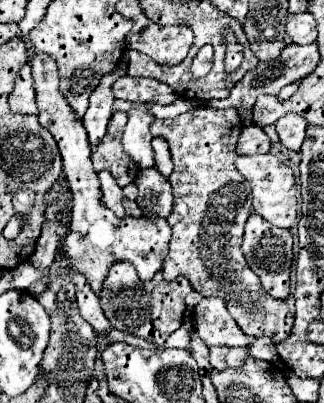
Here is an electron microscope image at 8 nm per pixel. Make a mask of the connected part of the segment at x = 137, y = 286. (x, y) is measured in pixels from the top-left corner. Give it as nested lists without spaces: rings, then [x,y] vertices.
[[[115,262],[103,280],[103,290],[99,292],[99,298],[101,308],[113,328],[143,336],[149,342],[161,346],[183,324],[185,296],[191,290],[193,288],[189,282],[165,282],[161,272],[157,272],[151,282],[141,282],[135,266],[131,266],[129,262]]]

